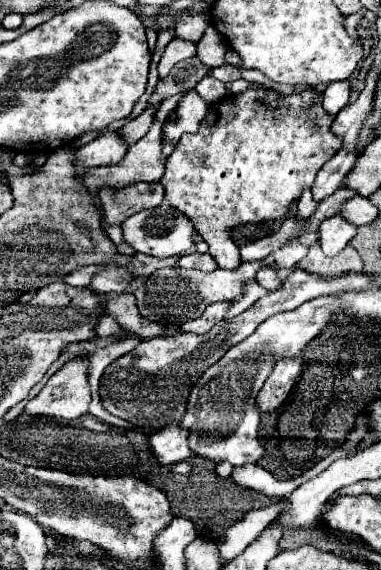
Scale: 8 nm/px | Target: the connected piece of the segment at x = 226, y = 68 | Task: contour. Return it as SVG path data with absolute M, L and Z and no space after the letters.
M225 63L225 65L221 65L221 67L215 67L215 69L211 71L211 75L213 75L215 79L223 81L223 83L229 83L229 81L241 79L241 69L239 69L239 67L235 67L235 65Z

